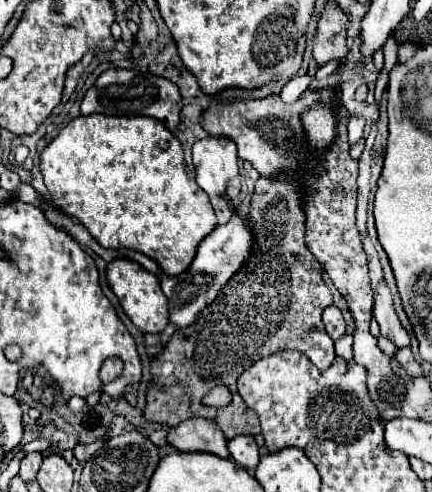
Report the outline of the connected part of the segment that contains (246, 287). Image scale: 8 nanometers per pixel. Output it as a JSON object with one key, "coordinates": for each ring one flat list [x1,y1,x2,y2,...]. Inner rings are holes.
{"coordinates":[[286,171,274,177,260,177,256,181,256,189,252,195,252,209,250,209,250,223,254,225,256,233,254,253,250,261,244,265,244,269,240,269,236,277,232,277,226,283,226,287,214,299,214,303,206,307,192,325,178,329,166,343,164,351,152,359,152,369,150,369,152,381,148,385,146,393,148,403,144,409,144,417,148,421,158,421,176,427,186,419,206,417,216,421,228,439,234,439,236,435,258,435,260,433,258,415,242,401,242,397,236,391,236,379,244,369,248,369,254,361,266,355,274,355,278,351,288,351,288,349,304,353,320,371,332,365,336,357,334,341,330,341,322,325,322,311,332,303,332,291,326,287,322,279,322,265,316,261,316,257,308,251,304,243,306,193,300,179,302,179,300,173],[216,385,226,385,228,391,232,391,232,401,224,407,210,407,202,403,204,395]]}

